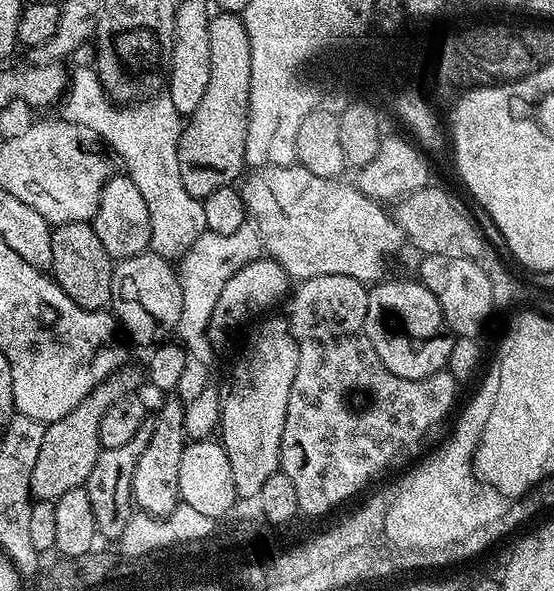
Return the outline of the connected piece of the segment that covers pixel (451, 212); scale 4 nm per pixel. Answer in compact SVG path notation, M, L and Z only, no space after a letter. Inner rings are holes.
M426 186L415 190L410 196L396 201L391 215L397 225L405 231L405 239L425 256L446 256L477 260L485 252L485 236L471 213L457 196L441 188Z

